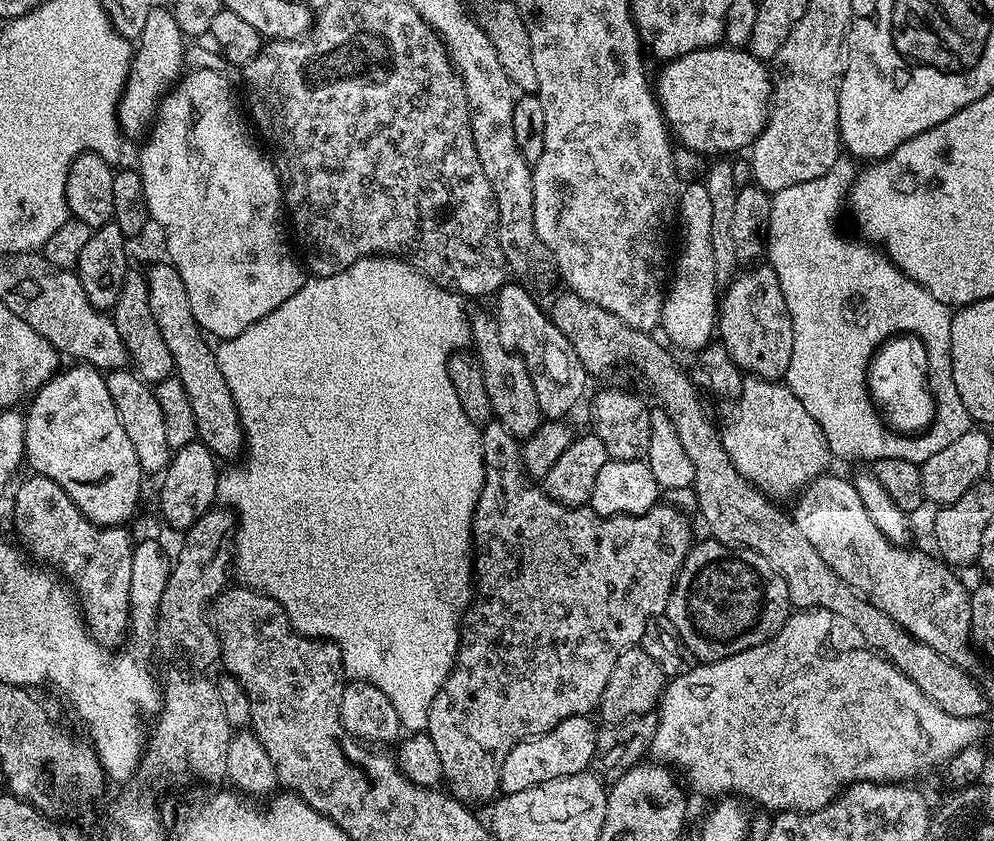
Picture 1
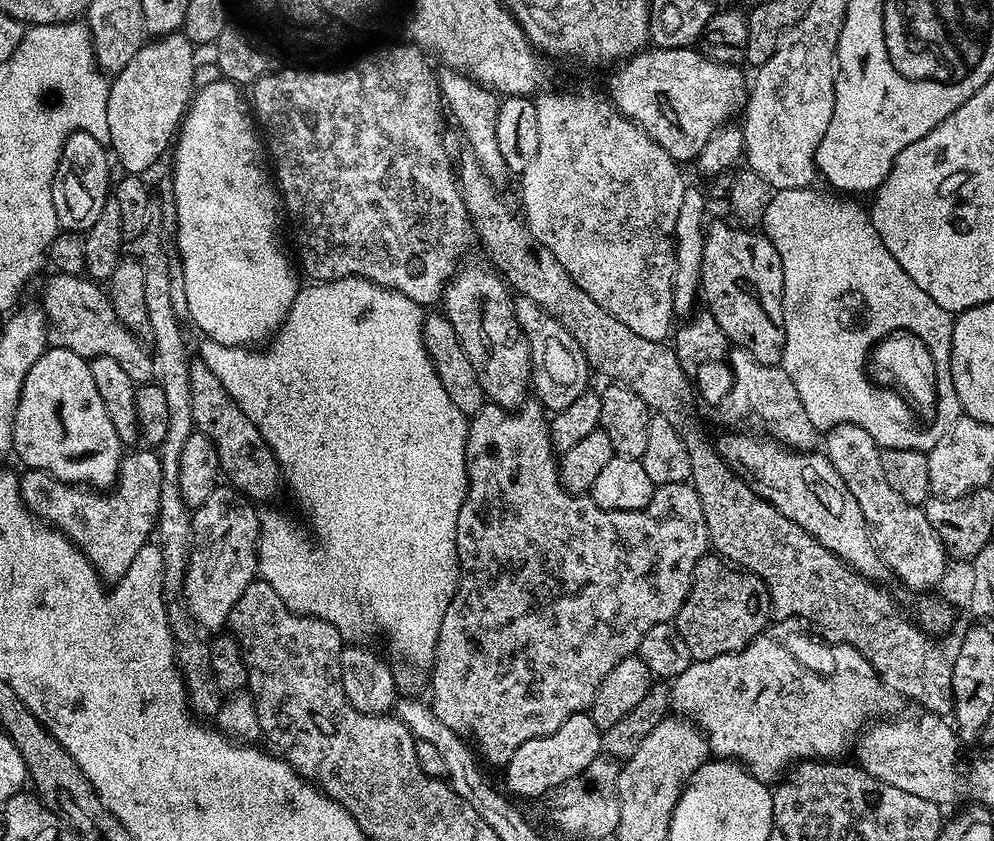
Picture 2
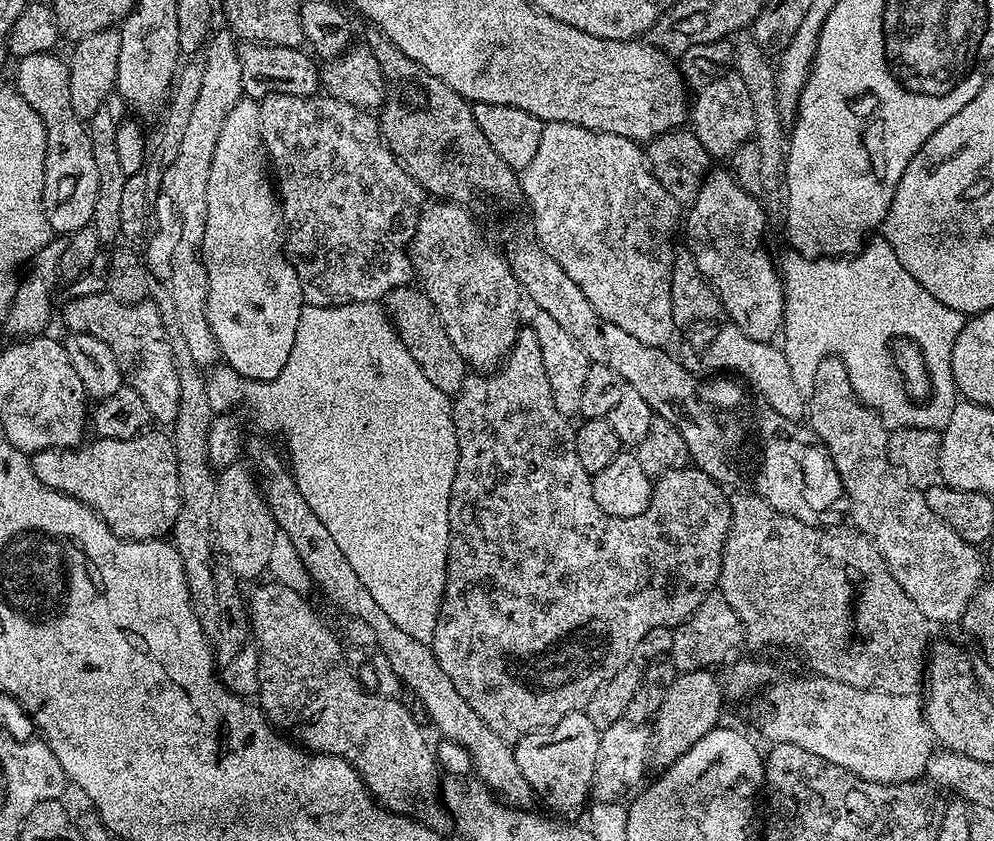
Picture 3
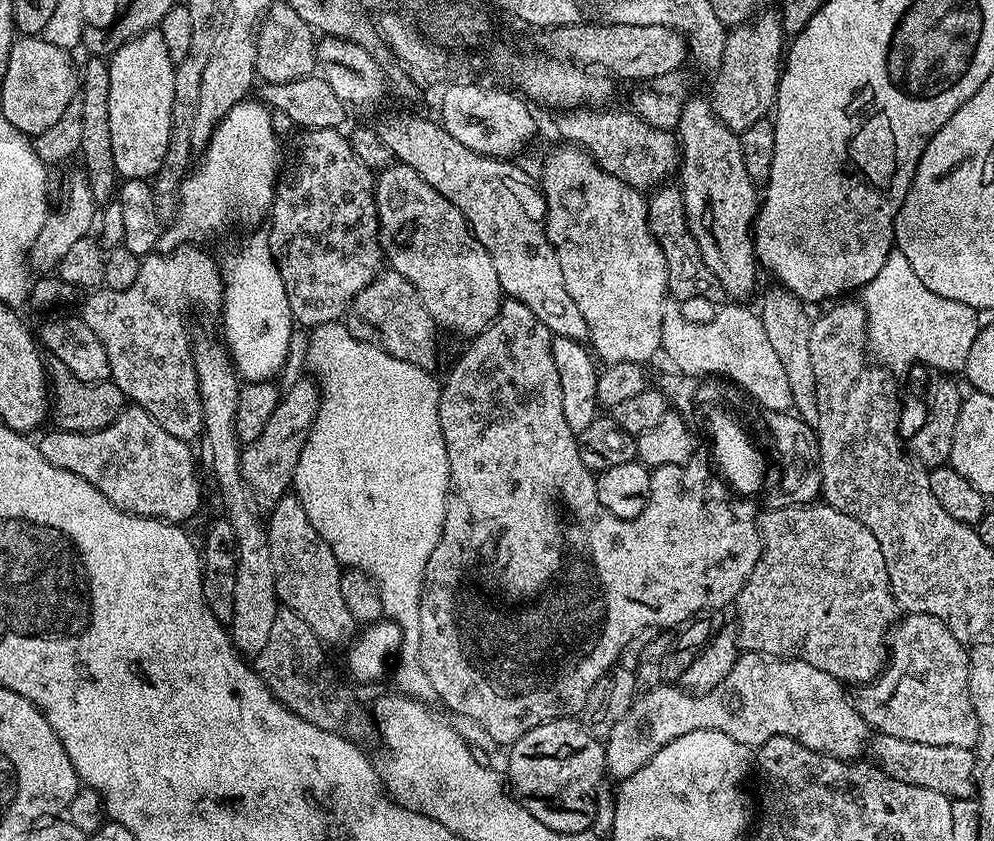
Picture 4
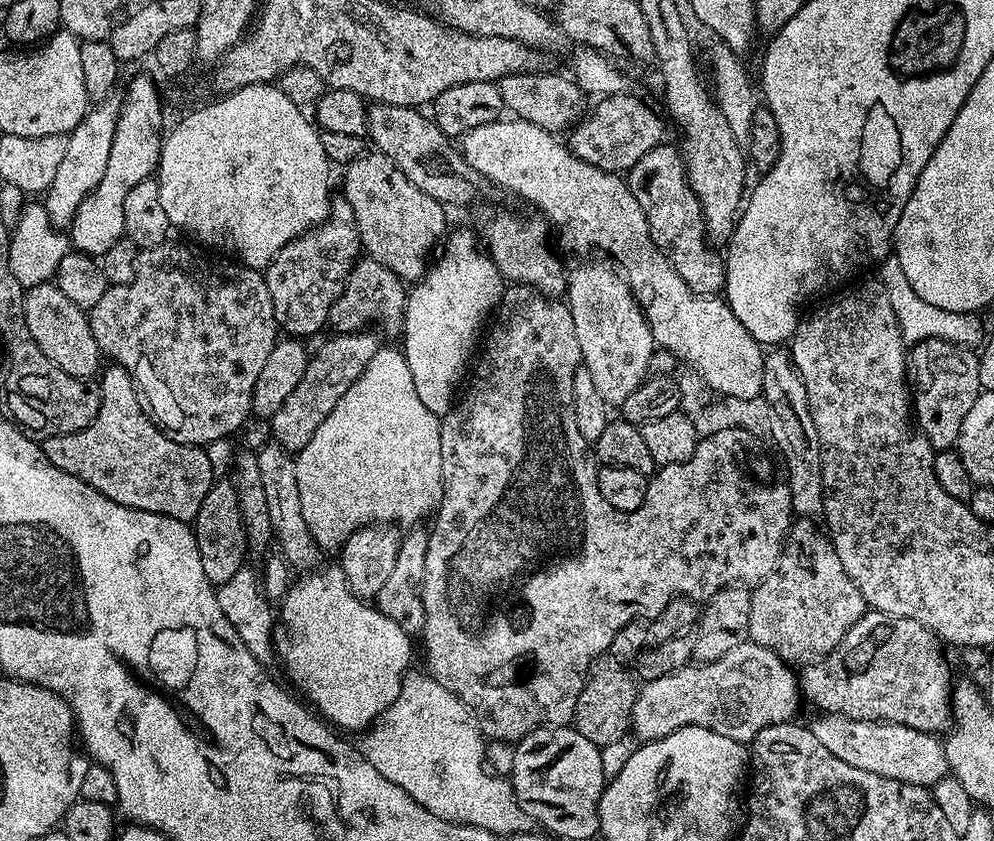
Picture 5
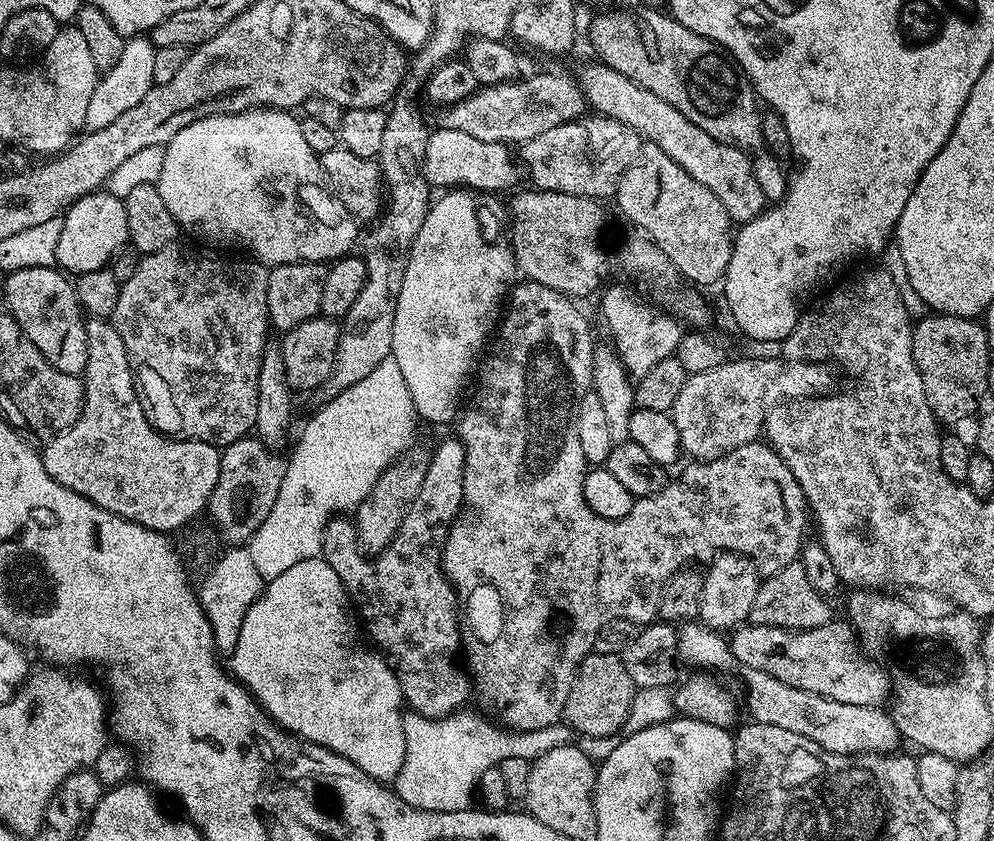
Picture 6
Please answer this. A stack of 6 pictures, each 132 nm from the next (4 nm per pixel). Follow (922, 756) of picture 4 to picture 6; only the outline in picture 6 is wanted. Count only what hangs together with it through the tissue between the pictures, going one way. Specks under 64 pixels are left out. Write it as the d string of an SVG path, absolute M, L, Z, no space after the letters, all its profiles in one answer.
M749 668L743 674L744 688L748 691L748 712L752 715L749 717L757 724L773 724L782 726L782 730L794 730L794 734L802 734L802 738L818 742L822 750L847 756L866 752L892 754L902 744L900 731L883 707L850 706L828 696L798 690L794 686L786 686L786 682L778 682L778 678L757 668Z

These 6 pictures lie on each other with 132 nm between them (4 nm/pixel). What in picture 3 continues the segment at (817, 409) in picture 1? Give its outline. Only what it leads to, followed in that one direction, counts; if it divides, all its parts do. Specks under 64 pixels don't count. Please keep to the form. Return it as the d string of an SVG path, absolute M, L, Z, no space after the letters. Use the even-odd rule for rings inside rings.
M873 235L858 254L847 258L813 258L788 250L783 260L780 260L780 268L784 286L782 347L786 362L790 362L790 375L804 397L812 395L818 366L835 354L844 364L850 386L860 403L874 410L885 428L921 428L940 432L947 426L950 414L954 414L954 406L958 403L952 351L964 325L965 313L950 310L950 306L942 306L942 302L938 302L930 290L922 290L922 286L914 282L910 270L898 262L898 254L894 254L890 242L886 242L883 235ZM896 332L908 332L908 336L916 336L916 341L920 341L924 352L927 352L924 361L930 365L934 374L934 402L931 407L911 407L905 401L904 388L901 388L900 378L896 376L896 368L892 368L892 360L888 360L888 351L884 350L884 340Z

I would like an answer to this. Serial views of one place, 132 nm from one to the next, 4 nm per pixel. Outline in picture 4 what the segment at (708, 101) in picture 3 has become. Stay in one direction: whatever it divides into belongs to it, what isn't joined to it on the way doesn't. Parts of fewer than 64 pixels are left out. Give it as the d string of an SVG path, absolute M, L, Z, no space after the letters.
M757 11L747 23L733 27L726 38L726 50L722 50L722 62L715 69L716 81L712 84L710 103L712 113L734 133L745 132L754 122L765 119L776 102L776 84L782 71L782 53L786 48L786 33L780 25L779 11Z

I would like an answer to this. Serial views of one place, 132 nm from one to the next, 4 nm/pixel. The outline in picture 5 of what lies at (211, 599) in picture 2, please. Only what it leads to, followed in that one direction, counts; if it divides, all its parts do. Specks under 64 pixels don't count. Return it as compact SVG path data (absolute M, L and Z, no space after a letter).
M361 330L359 332L341 332L329 335L329 340L321 346L317 352L311 353L306 374L302 374L302 382L294 386L290 398L282 402L282 406L270 418L272 424L271 439L280 444L288 453L298 454L314 438L314 430L326 422L330 410L338 406L342 394L354 386L354 382L370 366L370 358L382 346L381 341L376 341L372 330Z

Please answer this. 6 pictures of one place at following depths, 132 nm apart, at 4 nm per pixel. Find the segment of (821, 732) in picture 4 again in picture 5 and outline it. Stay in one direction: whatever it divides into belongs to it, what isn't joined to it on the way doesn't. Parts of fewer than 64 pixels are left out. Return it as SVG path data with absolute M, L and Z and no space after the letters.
M745 642L734 646L734 650L726 650L722 658L708 664L693 662L662 678L641 683L632 711L631 735L637 741L647 742L662 738L674 730L682 730L686 726L702 726L718 734L726 734L726 738L734 738L739 744L747 745L759 732L766 730L766 726L786 724L797 719L796 711L802 705L802 693L797 673L788 668L791 667L781 660L777 652L771 652L766 646Z

